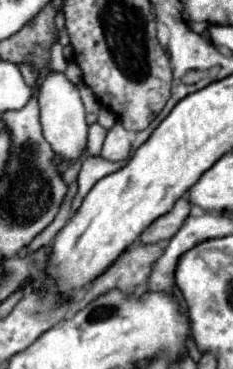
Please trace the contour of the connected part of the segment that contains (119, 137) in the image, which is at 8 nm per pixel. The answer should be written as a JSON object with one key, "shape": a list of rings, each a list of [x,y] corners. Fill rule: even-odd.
{"shape":[[[117,122],[107,132],[101,156],[109,162],[121,162],[121,160],[129,158],[129,152],[131,152],[131,134]]]}

